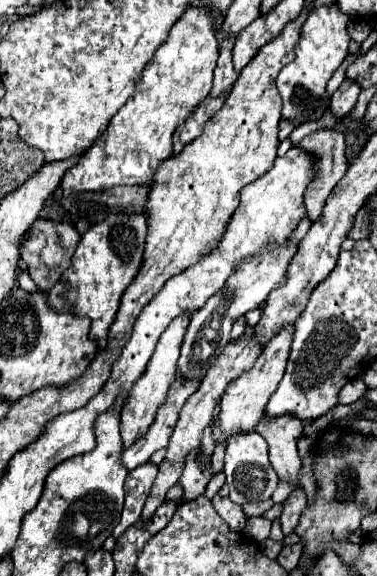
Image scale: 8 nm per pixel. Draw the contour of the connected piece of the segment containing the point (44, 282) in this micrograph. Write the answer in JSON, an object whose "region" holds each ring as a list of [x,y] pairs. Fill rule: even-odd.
{"region":[[[38,218],[32,226],[28,238],[22,242],[22,260],[28,264],[28,272],[40,292],[52,290],[52,286],[58,282],[60,274],[68,270],[68,262],[72,262],[72,254],[76,252],[76,246],[80,242],[80,234],[72,224],[66,222],[52,222]]]}

